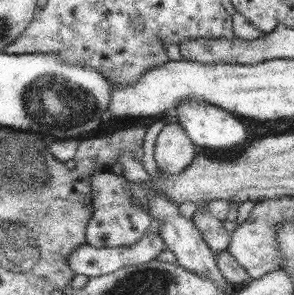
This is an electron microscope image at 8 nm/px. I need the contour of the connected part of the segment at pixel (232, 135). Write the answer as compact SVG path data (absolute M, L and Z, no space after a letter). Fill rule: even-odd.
M190 98L183 99L177 106L176 115L179 125L198 148L206 147L206 149L226 151L228 149L220 149L220 147L246 147L246 141L248 141L246 125L242 121L238 121L232 113L228 113L210 102Z

